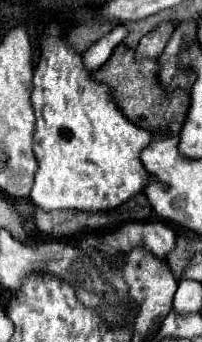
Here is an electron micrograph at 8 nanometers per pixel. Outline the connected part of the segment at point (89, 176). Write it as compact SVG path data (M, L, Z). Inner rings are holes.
M57 26L43 36L31 102L37 118L33 150L39 164L31 200L37 208L45 212L111 212L155 180L141 162L141 152L153 136L121 116L107 86L89 78L81 54L67 46Z

